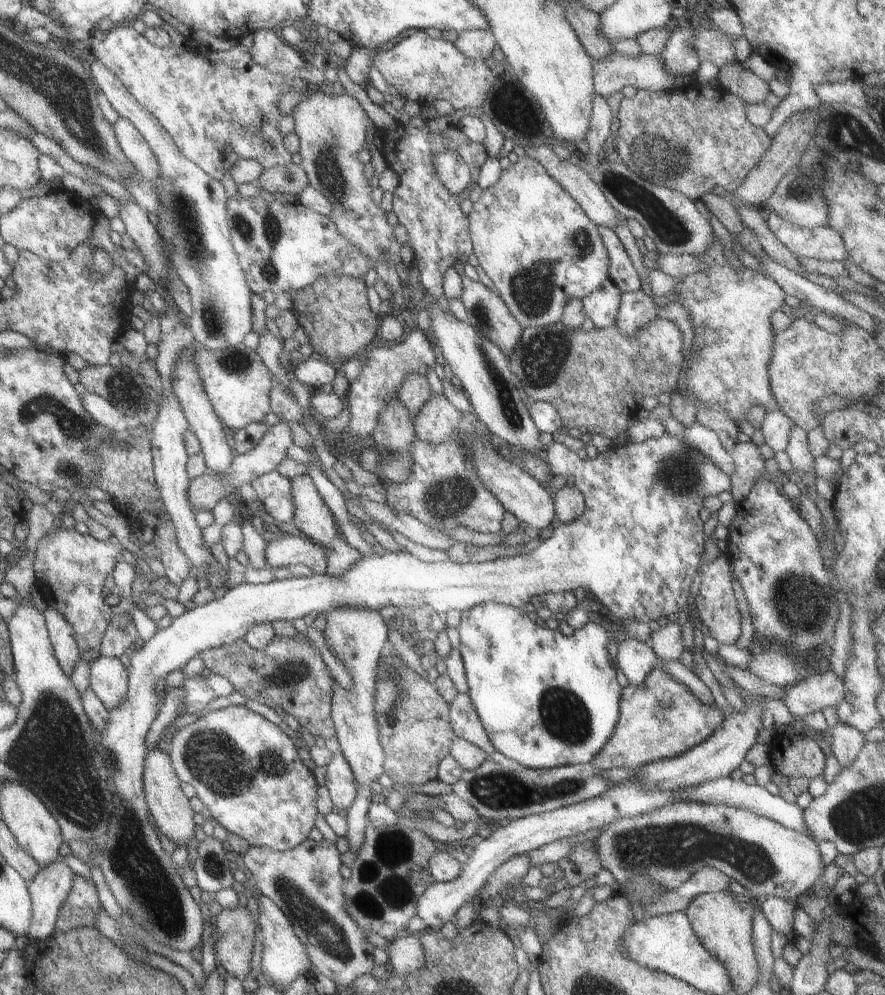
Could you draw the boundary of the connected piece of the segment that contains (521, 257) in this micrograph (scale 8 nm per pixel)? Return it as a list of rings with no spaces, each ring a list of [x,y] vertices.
[[[527,154],[502,170],[497,181],[483,189],[469,214],[467,232],[471,240],[471,252],[477,264],[493,284],[493,290],[507,306],[509,314],[521,327],[543,327],[555,323],[566,301],[583,298],[597,290],[608,278],[608,256],[599,236],[597,225],[593,224],[577,206],[571,196],[563,190]]]

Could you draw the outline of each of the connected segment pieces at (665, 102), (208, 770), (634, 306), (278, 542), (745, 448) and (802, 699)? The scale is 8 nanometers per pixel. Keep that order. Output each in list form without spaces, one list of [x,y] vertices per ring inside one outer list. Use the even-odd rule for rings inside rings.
[[[697,86],[685,90],[668,90],[664,94],[635,93],[632,98],[623,97],[616,116],[619,127],[614,136],[616,151],[613,155],[639,178],[655,186],[680,192],[692,201],[699,199],[705,192],[710,192],[713,186],[721,186],[728,193],[733,192],[759,162],[772,141],[762,128],[755,127],[746,120],[745,105],[743,100],[725,90],[723,94],[717,92],[715,100],[707,100],[705,96],[701,98],[701,91]]]
[[[229,705],[225,708],[209,711],[201,717],[185,720],[180,724],[179,728],[173,733],[173,738],[169,742],[169,752],[167,756],[170,758],[170,764],[179,778],[180,782],[187,782],[194,788],[195,796],[201,800],[203,806],[207,808],[210,818],[215,820],[221,828],[225,828],[228,833],[237,834],[247,842],[249,847],[269,847],[271,850],[283,852],[289,848],[297,846],[302,840],[307,838],[311,828],[315,814],[319,811],[316,808],[317,800],[317,784],[311,770],[307,769],[307,764],[301,760],[297,754],[293,740],[285,735],[275,724],[271,723],[263,716],[255,713],[243,705]]]
[[[640,288],[622,293],[613,326],[617,332],[623,332],[623,336],[633,336],[656,317],[659,308],[661,306],[655,305],[651,296],[644,294]]]
[[[282,534],[275,537],[265,546],[265,567],[279,568],[291,563],[309,566],[313,573],[325,571],[327,551],[325,548],[305,538]]]
[[[735,443],[731,450],[728,450],[733,462],[733,474],[730,478],[730,493],[735,501],[740,501],[755,484],[757,478],[764,472],[764,459],[758,448],[751,443]]]
[[[828,670],[823,674],[813,674],[811,678],[788,687],[782,701],[791,716],[801,719],[826,706],[835,708],[843,700],[843,696],[843,679]]]

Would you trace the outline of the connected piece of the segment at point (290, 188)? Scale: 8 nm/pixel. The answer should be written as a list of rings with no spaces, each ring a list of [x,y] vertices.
[[[291,161],[284,165],[263,169],[255,180],[255,185],[259,189],[273,194],[277,192],[297,194],[307,184],[305,171],[300,165],[291,163]]]

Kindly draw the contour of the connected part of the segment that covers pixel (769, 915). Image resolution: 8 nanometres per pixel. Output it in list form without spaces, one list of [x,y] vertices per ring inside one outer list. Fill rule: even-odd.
[[[764,897],[755,901],[759,912],[767,918],[767,922],[775,932],[787,938],[787,942],[793,944],[796,935],[791,928],[793,920],[793,910],[796,909],[792,901],[781,900],[777,897]]]

